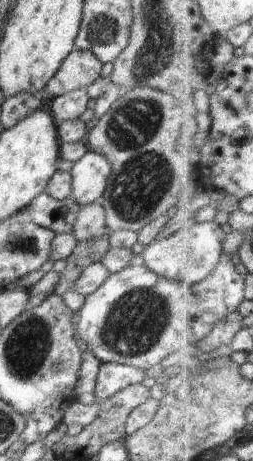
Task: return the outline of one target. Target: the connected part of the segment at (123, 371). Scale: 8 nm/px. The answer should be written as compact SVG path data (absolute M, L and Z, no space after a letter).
M101 363L97 374L95 398L101 403L127 386L142 383L148 373L144 369L121 363Z

